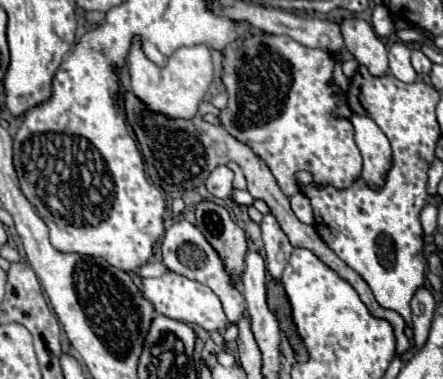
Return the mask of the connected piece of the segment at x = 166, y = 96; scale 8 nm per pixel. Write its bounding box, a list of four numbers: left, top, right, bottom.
[128,40,212,118]

